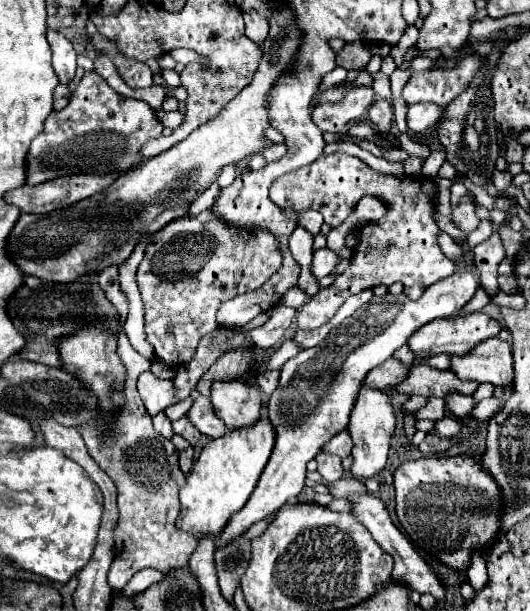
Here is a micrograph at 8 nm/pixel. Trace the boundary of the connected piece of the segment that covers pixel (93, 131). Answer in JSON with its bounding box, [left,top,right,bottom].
[27,73,163,185]

